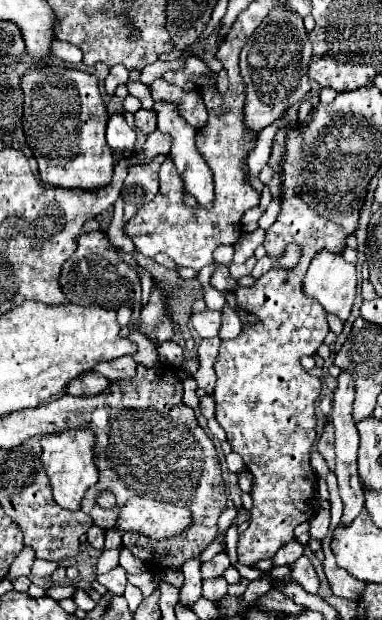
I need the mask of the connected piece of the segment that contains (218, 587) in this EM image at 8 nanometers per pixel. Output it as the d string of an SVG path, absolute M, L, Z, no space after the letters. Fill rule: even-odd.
M222 576L214 578L214 580L204 580L202 596L208 598L208 600L212 600L212 602L218 602L226 594L226 588L228 588L228 582Z

